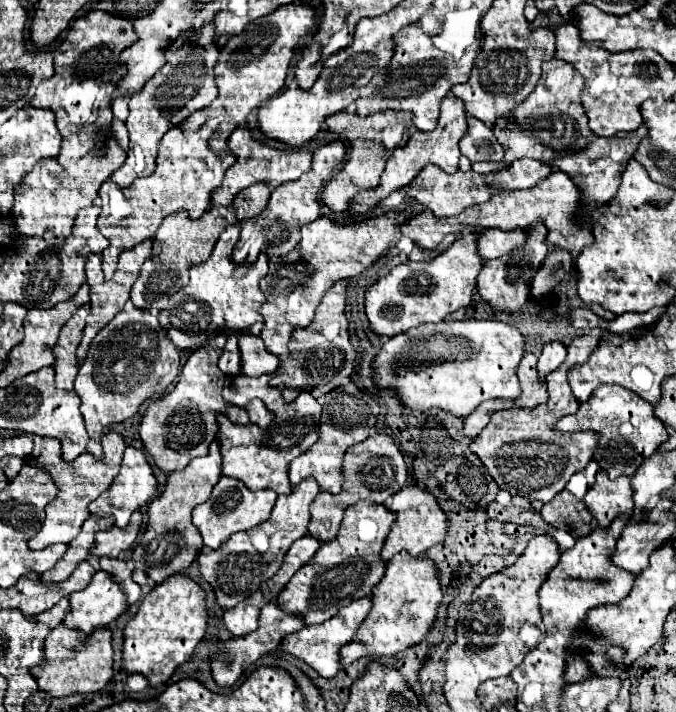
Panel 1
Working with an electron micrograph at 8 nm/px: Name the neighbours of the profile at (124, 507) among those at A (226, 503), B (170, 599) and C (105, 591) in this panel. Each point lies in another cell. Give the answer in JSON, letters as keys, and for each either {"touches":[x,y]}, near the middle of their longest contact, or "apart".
{"A":"apart","B":"apart","C":"apart"}

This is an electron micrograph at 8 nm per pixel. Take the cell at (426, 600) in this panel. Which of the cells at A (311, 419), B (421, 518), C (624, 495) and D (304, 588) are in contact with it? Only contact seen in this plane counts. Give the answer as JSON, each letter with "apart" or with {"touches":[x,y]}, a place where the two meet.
{"A":"apart","B":{"touches":[407,552]},"C":"apart","D":{"touches":[381,578]}}

